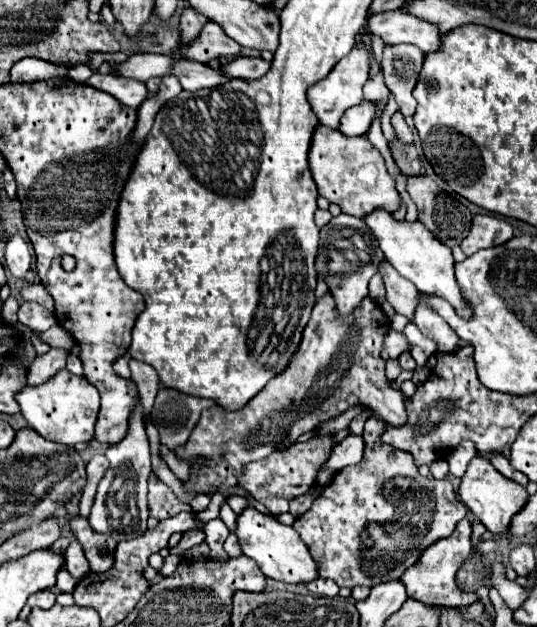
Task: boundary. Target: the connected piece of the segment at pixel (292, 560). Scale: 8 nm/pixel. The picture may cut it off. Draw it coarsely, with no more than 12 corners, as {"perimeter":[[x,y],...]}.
{"perimeter":[[253,507],[237,515],[241,551],[277,581],[317,579],[293,527]]}

